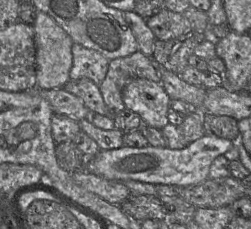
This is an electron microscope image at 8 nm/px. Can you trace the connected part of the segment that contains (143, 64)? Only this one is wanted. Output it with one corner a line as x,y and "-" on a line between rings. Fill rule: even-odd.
138,50
129,56
109,61
106,77
99,85
109,115
118,114
126,108
122,99
122,90
135,78
160,82
160,74
152,58

